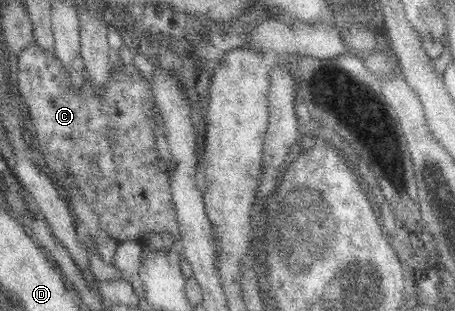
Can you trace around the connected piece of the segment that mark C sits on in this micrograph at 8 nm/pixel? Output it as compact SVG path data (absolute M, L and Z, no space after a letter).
M35 42L32 43L24 52L18 57L17 61L18 76L16 76L16 82L18 82L18 94L22 98L22 102L26 104L26 110L28 110L28 116L36 128L36 140L38 140L38 150L44 156L46 166L48 166L49 176L54 180L55 186L60 189L60 192L64 197L67 197L69 203L70 193L68 192L69 184L68 178L72 178L72 182L75 184L75 189L79 191L92 211L98 216L100 227L102 230L107 231L108 236L111 236L118 242L124 242L127 240L134 241L146 241L146 235L149 233L159 234L163 238L170 238L178 247L181 240L181 234L179 231L179 222L177 221L177 214L175 211L175 204L173 203L173 194L171 193L171 180L169 175L164 175L164 172L160 170L158 160L161 157L157 149L157 136L155 130L157 129L157 122L155 122L156 111L154 107L154 96L150 81L141 74L134 64L122 64L115 67L111 62L108 62L108 80L104 82L104 86L95 86L91 81L91 78L84 74L84 86L80 90L72 88L69 72L65 69L64 63L55 55L55 49L44 50L44 47L38 46Z

